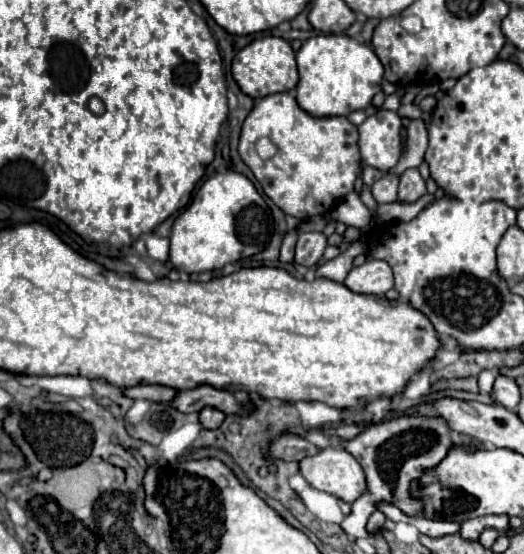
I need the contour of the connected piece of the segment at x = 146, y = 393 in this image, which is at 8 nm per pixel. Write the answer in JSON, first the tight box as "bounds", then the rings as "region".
{"bounds":[124,384,176,402],"region":[[[140,384],[124,390],[124,396],[132,400],[150,400],[150,402],[170,402],[176,396],[174,388],[168,386],[154,386],[154,384]]]}

